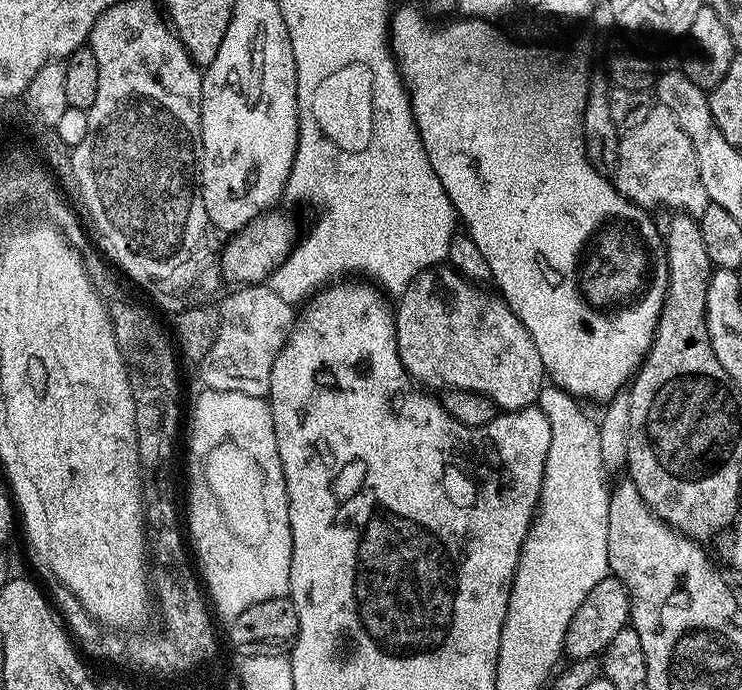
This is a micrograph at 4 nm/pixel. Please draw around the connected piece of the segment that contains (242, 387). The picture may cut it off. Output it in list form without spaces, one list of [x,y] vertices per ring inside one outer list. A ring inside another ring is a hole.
[[[263,283],[237,287],[219,305],[220,329],[214,346],[199,361],[203,387],[214,390],[245,392],[248,396],[267,397],[270,390],[270,370],[274,360],[288,340],[294,323],[292,308],[275,292],[277,289],[264,288]]]

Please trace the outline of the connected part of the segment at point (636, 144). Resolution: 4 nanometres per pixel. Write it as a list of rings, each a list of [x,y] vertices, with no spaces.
[[[659,102],[653,103],[643,123],[621,135],[614,183],[621,194],[639,208],[673,208],[673,213],[698,218],[710,203],[706,186],[702,186],[702,174],[698,174],[694,142],[690,142],[686,130],[678,126],[678,118]]]

